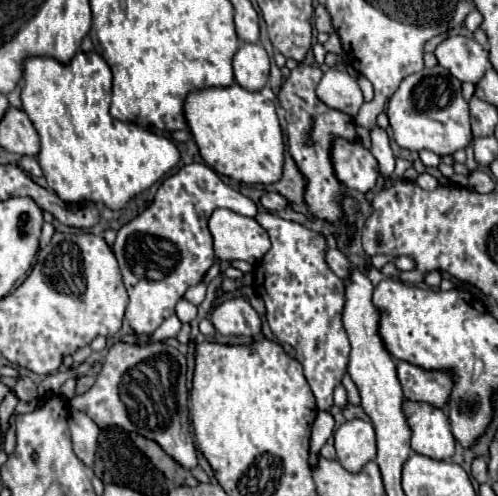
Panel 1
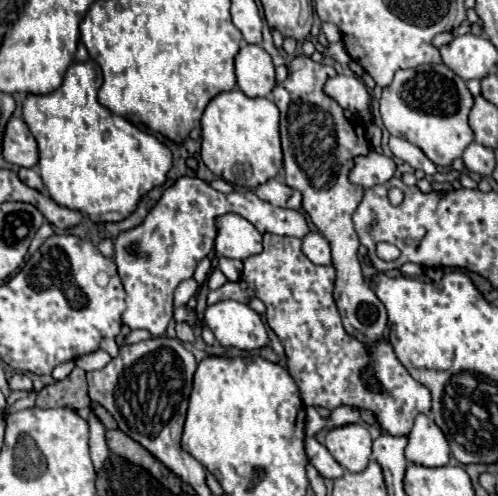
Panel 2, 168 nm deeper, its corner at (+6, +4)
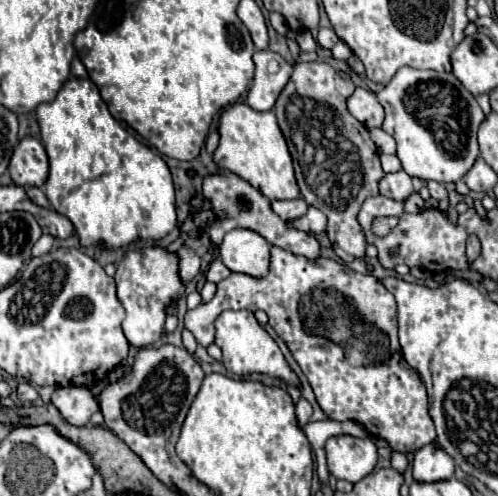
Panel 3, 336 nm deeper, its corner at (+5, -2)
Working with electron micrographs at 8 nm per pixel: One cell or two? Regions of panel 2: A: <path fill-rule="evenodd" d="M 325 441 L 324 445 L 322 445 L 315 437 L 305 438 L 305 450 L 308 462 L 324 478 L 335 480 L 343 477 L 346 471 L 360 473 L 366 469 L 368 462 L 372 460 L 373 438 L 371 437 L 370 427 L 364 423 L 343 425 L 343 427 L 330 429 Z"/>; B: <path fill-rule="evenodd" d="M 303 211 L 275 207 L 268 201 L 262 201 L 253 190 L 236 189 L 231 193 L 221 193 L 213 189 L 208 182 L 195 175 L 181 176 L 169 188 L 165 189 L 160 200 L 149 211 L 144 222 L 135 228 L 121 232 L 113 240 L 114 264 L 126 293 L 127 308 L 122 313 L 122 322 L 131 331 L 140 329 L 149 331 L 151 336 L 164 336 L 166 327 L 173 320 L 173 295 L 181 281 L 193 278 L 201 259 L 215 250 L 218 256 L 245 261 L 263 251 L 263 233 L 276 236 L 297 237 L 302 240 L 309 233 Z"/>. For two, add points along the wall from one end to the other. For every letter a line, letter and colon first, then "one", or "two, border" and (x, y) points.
A: two, border (324, 444), (329, 453), (346, 470)
B: two, border (262, 234), (243, 216), (227, 212), (215, 219), (215, 249)

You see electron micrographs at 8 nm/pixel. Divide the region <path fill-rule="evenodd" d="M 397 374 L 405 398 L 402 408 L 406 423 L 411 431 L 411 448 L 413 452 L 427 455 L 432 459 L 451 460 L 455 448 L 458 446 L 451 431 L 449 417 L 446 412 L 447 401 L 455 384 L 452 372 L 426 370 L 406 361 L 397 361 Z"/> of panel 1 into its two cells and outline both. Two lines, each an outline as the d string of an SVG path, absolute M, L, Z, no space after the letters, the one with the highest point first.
M397 361L397 374L404 398L446 409L455 384L451 371L426 370L406 361Z
M406 398L402 408L411 431L413 452L432 459L451 460L458 443L451 431L446 409Z

